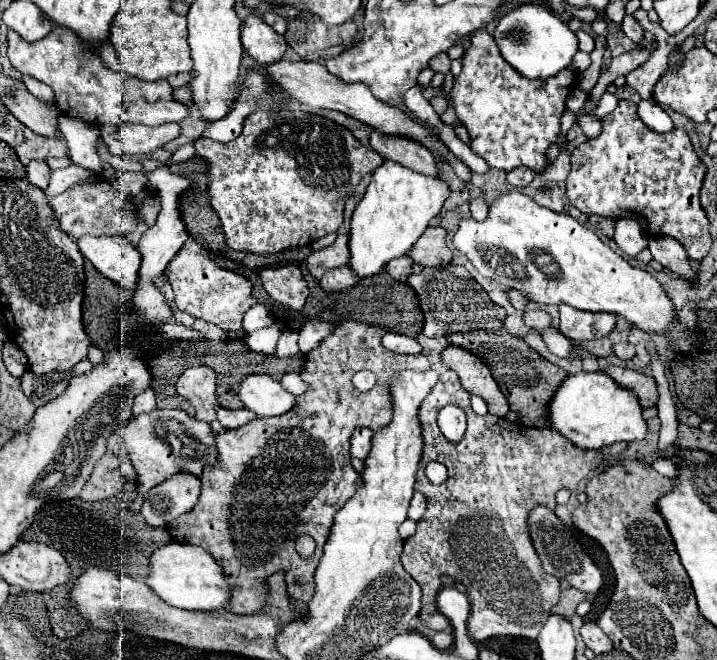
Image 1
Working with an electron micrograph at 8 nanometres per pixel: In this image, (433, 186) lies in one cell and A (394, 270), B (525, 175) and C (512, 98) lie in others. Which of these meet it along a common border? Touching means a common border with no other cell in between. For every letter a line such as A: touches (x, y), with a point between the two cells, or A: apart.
A: touches (392, 259)
B: apart
C: apart

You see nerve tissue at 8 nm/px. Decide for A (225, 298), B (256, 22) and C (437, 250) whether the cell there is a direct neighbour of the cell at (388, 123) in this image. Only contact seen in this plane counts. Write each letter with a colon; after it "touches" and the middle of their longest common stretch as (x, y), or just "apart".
A: apart
B: touches (273, 62)
C: apart

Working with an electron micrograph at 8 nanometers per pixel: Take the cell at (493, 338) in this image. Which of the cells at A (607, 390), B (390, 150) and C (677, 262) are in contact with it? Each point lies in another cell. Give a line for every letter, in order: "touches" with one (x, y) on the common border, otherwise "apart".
A: touches (551, 398)
B: apart
C: apart

